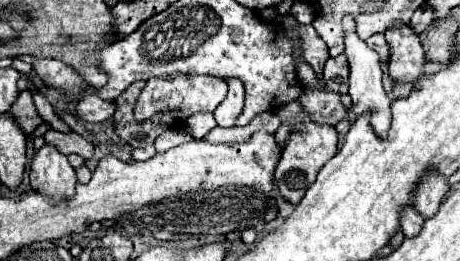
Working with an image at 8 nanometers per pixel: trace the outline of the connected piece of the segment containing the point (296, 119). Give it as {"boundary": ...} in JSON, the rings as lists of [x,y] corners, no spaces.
{"boundary":[[[298,99],[294,101],[288,101],[284,105],[280,105],[280,109],[276,111],[278,117],[280,117],[280,123],[282,125],[288,125],[292,127],[292,133],[288,135],[286,139],[286,145],[280,153],[280,161],[276,165],[276,171],[274,171],[274,179],[276,179],[276,185],[280,189],[280,193],[292,201],[294,205],[304,197],[306,189],[314,183],[318,171],[322,169],[322,165],[332,159],[336,155],[336,145],[338,145],[338,133],[332,125],[320,125],[320,123],[314,123],[312,117],[308,115],[308,111],[300,105]]]}

